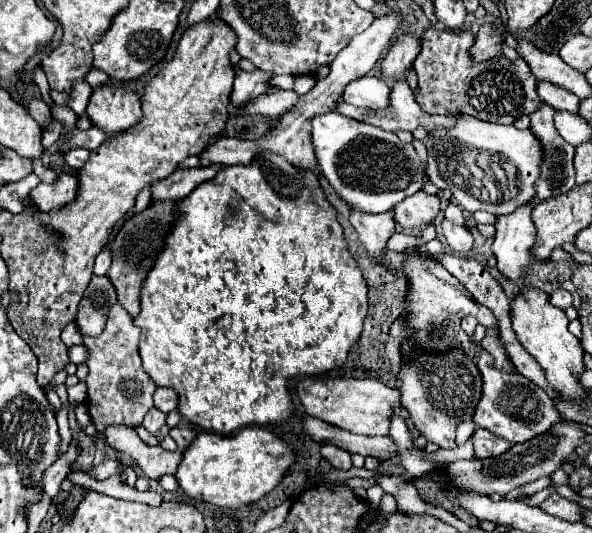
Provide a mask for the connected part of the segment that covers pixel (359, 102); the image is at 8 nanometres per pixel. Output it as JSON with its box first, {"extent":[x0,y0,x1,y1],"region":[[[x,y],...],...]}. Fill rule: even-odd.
{"extent":[342,75,390,111],"region":[[[364,75],[362,79],[348,83],[342,93],[342,99],[356,107],[380,111],[390,105],[390,85],[378,77]]]}

